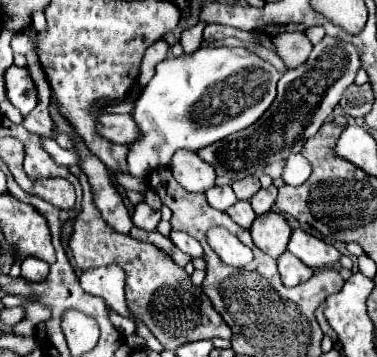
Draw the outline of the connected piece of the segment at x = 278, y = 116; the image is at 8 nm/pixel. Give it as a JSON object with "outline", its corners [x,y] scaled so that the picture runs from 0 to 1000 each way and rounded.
{"outline":[[[865,98],[796,188],[764,193],[743,216],[727,294],[716,294],[716,305],[663,361],[621,373],[621,384],[599,384],[599,395],[573,395],[568,406],[525,423],[525,434],[546,457],[568,462],[578,490],[647,501],[727,451],[759,445],[769,429],[796,429],[812,389],[833,384],[854,345],[881,322],[918,244],[939,232],[950,193],[955,160],[944,132]]]}

